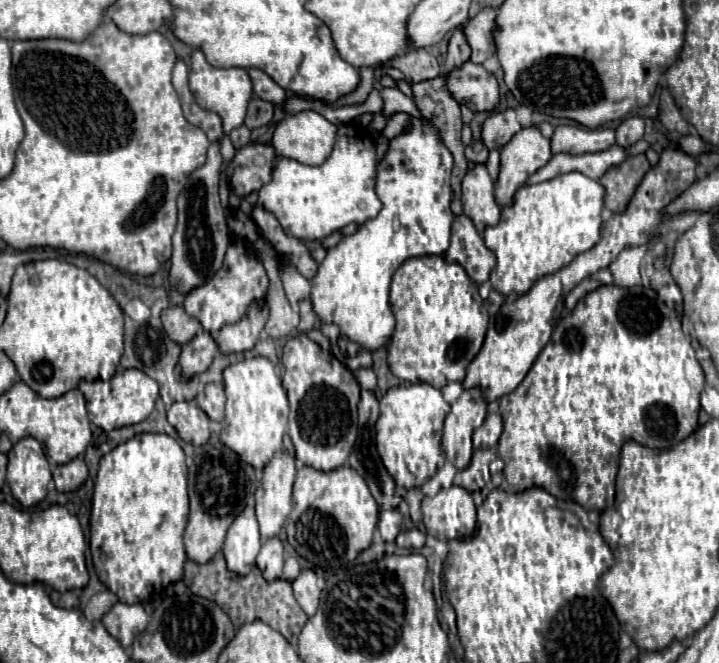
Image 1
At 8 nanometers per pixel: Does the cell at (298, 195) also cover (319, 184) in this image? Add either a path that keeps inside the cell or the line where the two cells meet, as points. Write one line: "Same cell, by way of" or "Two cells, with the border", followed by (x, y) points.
Same cell, by way of (319, 185)

